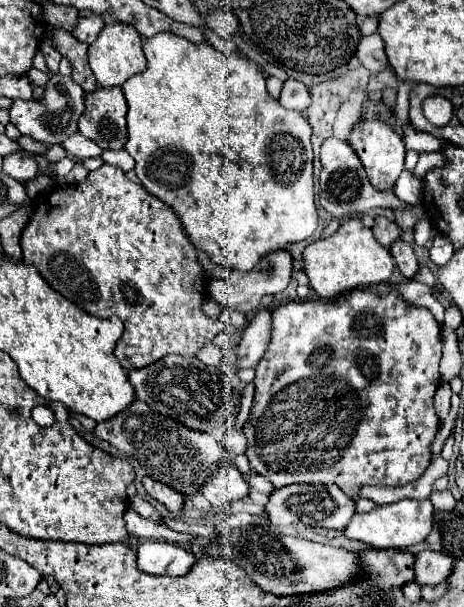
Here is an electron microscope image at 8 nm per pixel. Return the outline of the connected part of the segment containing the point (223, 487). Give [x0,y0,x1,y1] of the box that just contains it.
[201,461,247,507]

